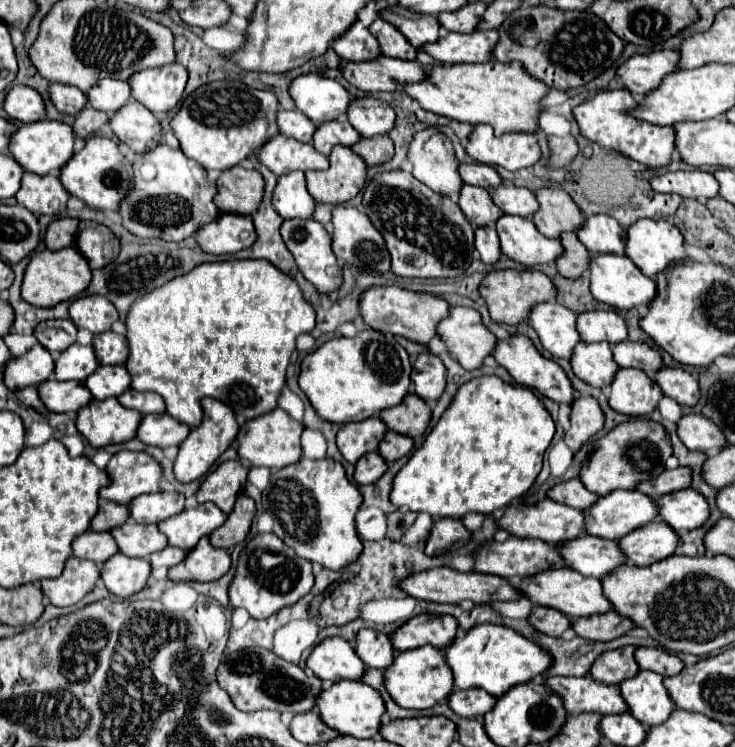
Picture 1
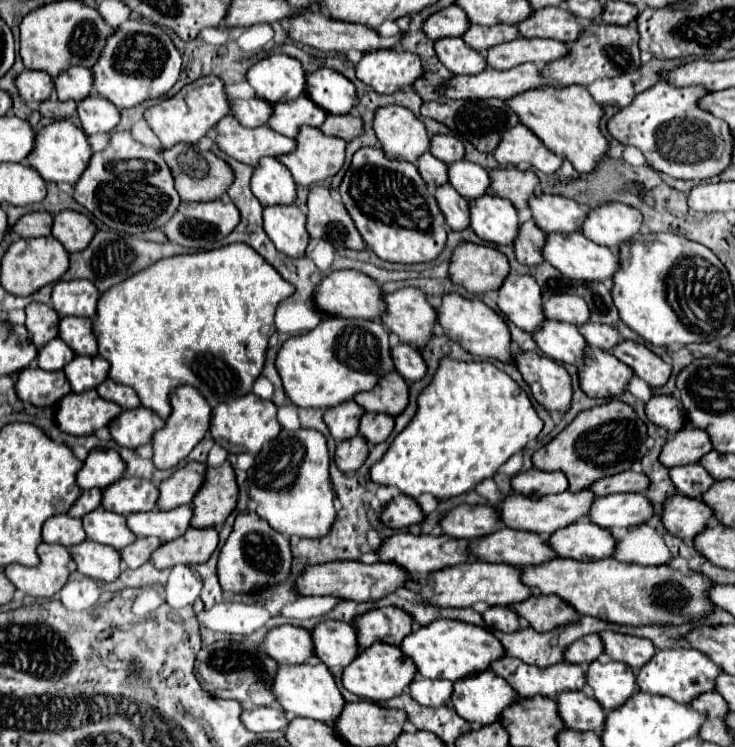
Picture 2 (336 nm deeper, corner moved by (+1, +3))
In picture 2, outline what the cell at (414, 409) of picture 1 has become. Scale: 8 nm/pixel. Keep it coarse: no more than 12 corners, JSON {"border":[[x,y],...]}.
{"border":[[398,372],[358,394],[366,412],[396,418],[408,406],[408,384]]}

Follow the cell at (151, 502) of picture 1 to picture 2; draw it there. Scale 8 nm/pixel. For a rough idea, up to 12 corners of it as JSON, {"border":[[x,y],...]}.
{"border":[[124,478],[104,490],[116,514],[154,510],[158,486]]}

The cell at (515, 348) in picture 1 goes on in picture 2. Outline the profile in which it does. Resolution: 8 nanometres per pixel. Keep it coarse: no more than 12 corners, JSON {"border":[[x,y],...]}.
{"border":[[442,298],[438,324],[480,358],[514,362],[508,324],[484,302]]}

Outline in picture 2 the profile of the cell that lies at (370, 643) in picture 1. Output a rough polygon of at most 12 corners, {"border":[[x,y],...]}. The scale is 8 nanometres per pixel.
{"border":[[322,620],[314,630],[316,658],[346,668],[360,652],[356,628]]}

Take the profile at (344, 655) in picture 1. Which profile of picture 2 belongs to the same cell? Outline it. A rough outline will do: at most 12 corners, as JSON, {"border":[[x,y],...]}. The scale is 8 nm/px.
{"border":[[278,626],[264,650],[278,664],[314,660],[312,632]]}

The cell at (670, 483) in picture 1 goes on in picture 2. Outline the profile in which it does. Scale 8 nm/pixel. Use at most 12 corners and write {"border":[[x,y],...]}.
{"border":[[626,470],[598,480],[590,490],[596,496],[618,492],[646,492],[644,472]]}

